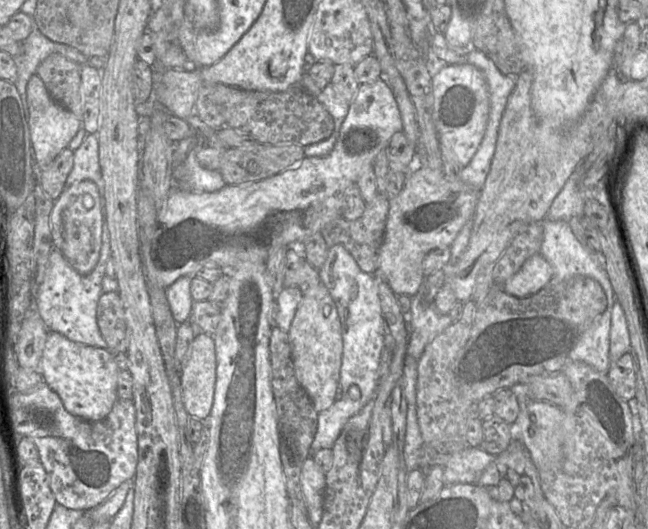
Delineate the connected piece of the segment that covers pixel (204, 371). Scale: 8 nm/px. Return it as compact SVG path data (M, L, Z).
M197 331L195 338L186 353L186 361L179 370L182 401L190 417L206 420L211 412L215 385L216 385L217 360L215 352L215 341L211 335Z

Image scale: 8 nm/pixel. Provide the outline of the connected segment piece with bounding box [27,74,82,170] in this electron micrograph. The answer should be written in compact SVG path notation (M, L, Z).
M36 74L27 83L29 109L29 132L39 170L45 168L65 148L82 127L81 116L77 116L57 103L48 92L43 81Z

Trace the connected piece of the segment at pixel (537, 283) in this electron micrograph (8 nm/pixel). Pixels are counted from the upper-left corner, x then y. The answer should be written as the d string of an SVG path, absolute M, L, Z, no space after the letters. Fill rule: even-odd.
M540 254L530 257L502 289L516 298L526 298L542 290L554 277L550 263Z

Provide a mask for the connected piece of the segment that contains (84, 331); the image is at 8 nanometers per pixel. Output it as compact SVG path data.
M104 215L99 260L89 274L79 274L67 262L61 252L56 247L53 248L49 254L47 267L36 294L38 310L48 330L60 333L76 343L107 348L107 343L104 341L97 323L97 306L103 293L102 279L106 275L105 267L110 255L110 237Z

